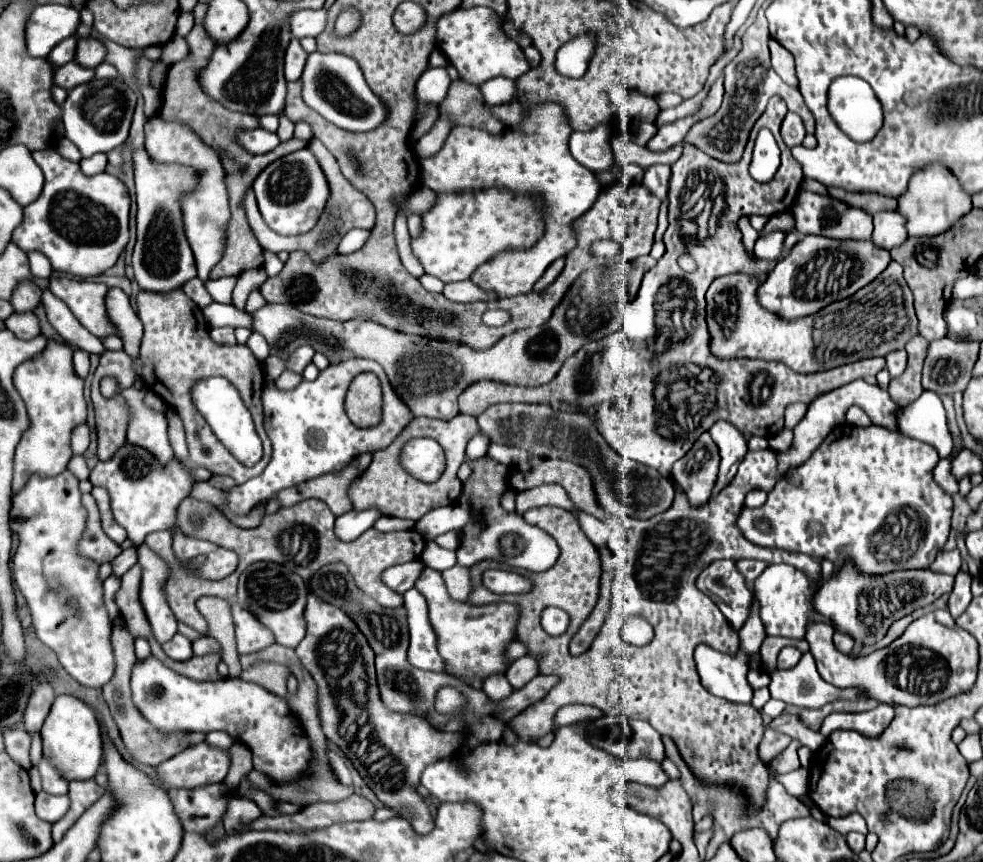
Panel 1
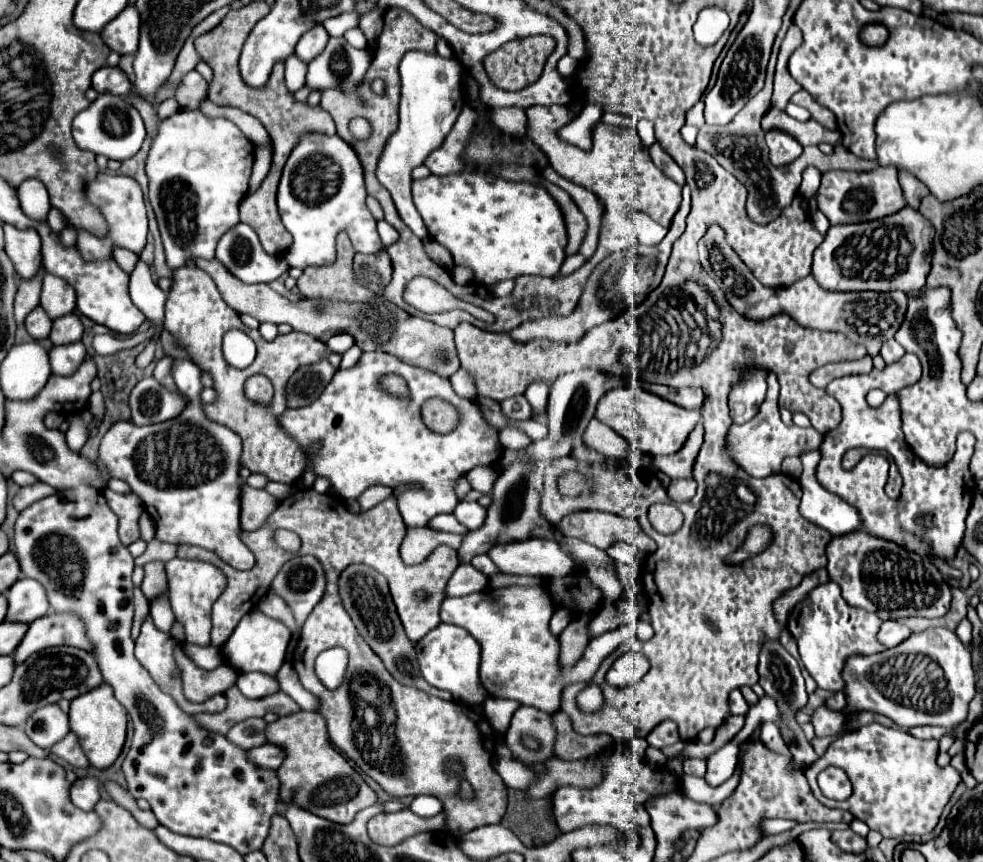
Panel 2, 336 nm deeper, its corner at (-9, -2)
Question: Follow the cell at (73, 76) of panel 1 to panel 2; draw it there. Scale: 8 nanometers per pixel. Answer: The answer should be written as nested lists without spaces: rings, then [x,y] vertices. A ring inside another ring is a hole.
[[[119,67],[97,69],[91,77],[91,87],[97,93],[111,93],[111,95],[127,95],[131,91],[131,83]]]

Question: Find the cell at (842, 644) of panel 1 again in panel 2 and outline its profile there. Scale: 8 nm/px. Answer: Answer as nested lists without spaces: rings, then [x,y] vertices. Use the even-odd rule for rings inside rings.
[[[885,621],[877,633],[877,641],[883,645],[883,647],[895,647],[899,645],[903,639],[909,637],[909,629],[899,625],[897,621]]]

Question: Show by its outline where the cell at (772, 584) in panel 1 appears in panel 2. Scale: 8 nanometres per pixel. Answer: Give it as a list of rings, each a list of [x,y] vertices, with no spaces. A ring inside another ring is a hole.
[[[827,581],[809,591],[809,595],[795,605],[793,613],[787,619],[787,629],[797,639],[801,661],[809,675],[817,681],[817,685],[827,691],[841,691],[841,669],[845,657],[853,653],[867,655],[883,651],[881,643],[875,639],[881,623],[883,621],[875,613],[849,607],[841,597],[839,585],[835,581]]]

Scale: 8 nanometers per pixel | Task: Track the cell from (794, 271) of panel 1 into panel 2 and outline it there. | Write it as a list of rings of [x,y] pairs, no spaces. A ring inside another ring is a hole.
[[[905,207],[897,211],[895,215],[889,215],[887,219],[879,221],[867,221],[857,225],[833,225],[829,227],[823,243],[815,249],[811,275],[815,281],[827,289],[827,291],[895,291],[901,289],[905,293],[913,289],[921,289],[925,285],[925,277],[931,269],[931,239],[933,239],[933,227],[923,219],[919,211],[911,211],[911,207]]]

